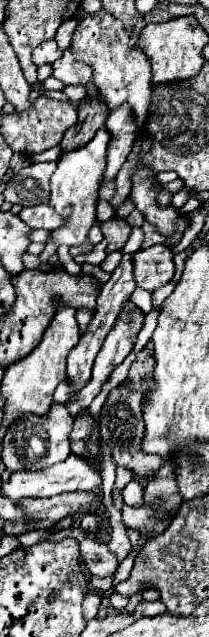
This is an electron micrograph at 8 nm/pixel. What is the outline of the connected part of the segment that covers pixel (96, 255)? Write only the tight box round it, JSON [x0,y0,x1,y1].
[74,240,106,264]

